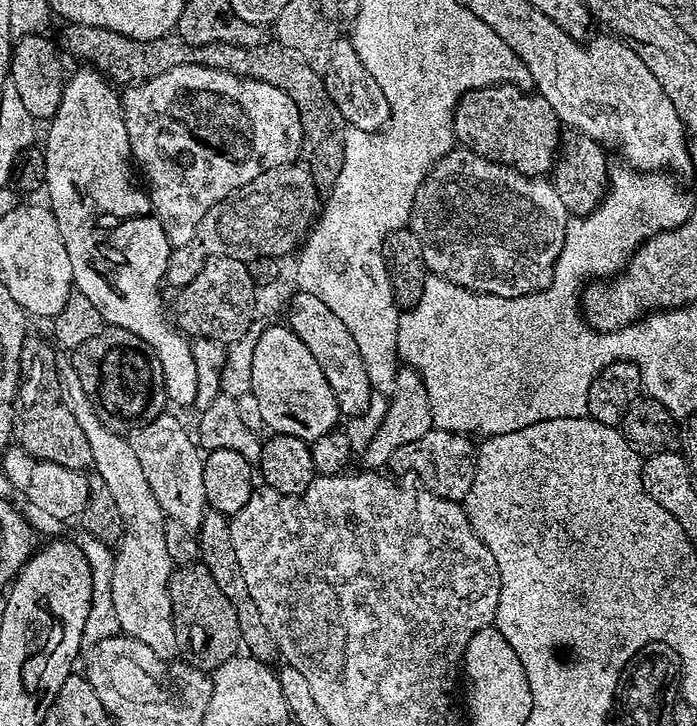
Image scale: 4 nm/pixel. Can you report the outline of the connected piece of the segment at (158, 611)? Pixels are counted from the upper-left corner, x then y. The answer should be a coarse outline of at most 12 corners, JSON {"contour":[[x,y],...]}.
{"contour":[[72,363],[58,371],[92,468],[124,526],[120,632],[175,661],[166,519],[131,439],[102,426]]}

